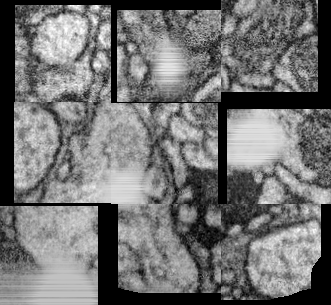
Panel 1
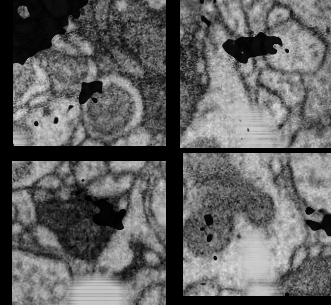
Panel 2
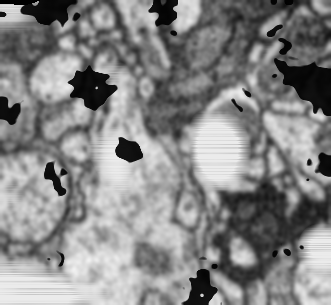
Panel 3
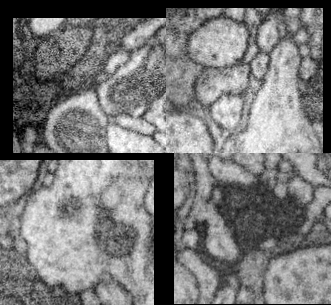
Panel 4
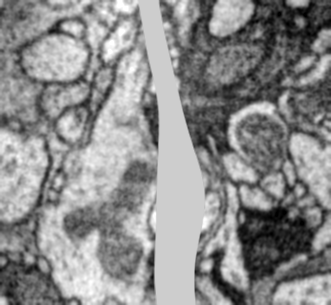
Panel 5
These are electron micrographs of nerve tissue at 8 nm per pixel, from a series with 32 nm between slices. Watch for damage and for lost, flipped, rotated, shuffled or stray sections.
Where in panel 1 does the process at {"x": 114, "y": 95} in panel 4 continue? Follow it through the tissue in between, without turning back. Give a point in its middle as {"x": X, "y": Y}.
{"x": 283, "y": 18}

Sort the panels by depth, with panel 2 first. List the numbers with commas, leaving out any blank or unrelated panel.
2, 5, 4, 3, 1

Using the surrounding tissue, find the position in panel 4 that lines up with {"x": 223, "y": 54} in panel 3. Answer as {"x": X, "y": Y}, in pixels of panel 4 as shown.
{"x": 79, "y": 62}

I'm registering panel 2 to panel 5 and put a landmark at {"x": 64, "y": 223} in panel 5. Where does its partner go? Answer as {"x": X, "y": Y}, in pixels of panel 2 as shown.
{"x": 272, "y": 208}

